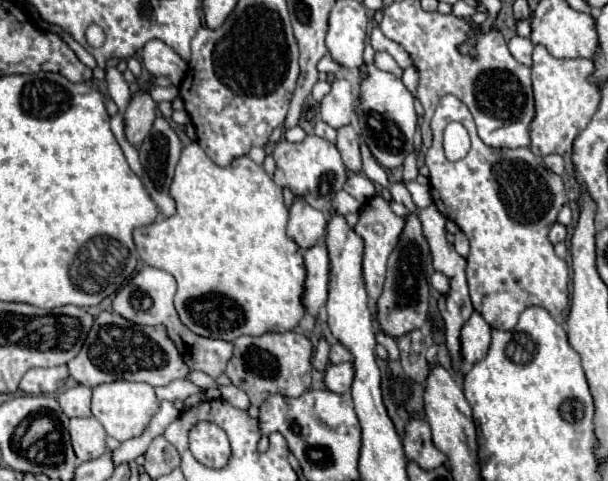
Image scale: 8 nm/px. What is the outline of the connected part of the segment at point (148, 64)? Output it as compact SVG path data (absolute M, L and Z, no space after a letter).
M150 40L142 48L142 66L152 76L166 76L174 86L180 86L188 64L162 40Z

